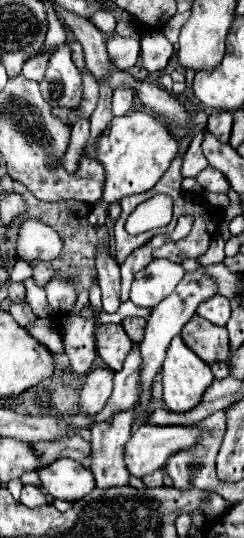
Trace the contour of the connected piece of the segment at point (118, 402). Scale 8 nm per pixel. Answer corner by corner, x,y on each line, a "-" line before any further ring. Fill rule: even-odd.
135,346
133,352
127,356
123,370
115,374
113,392
105,408
99,414
95,414
95,424
109,422
111,416
115,416
117,412
125,412
133,408
137,394
139,394
139,364
141,364
141,356

